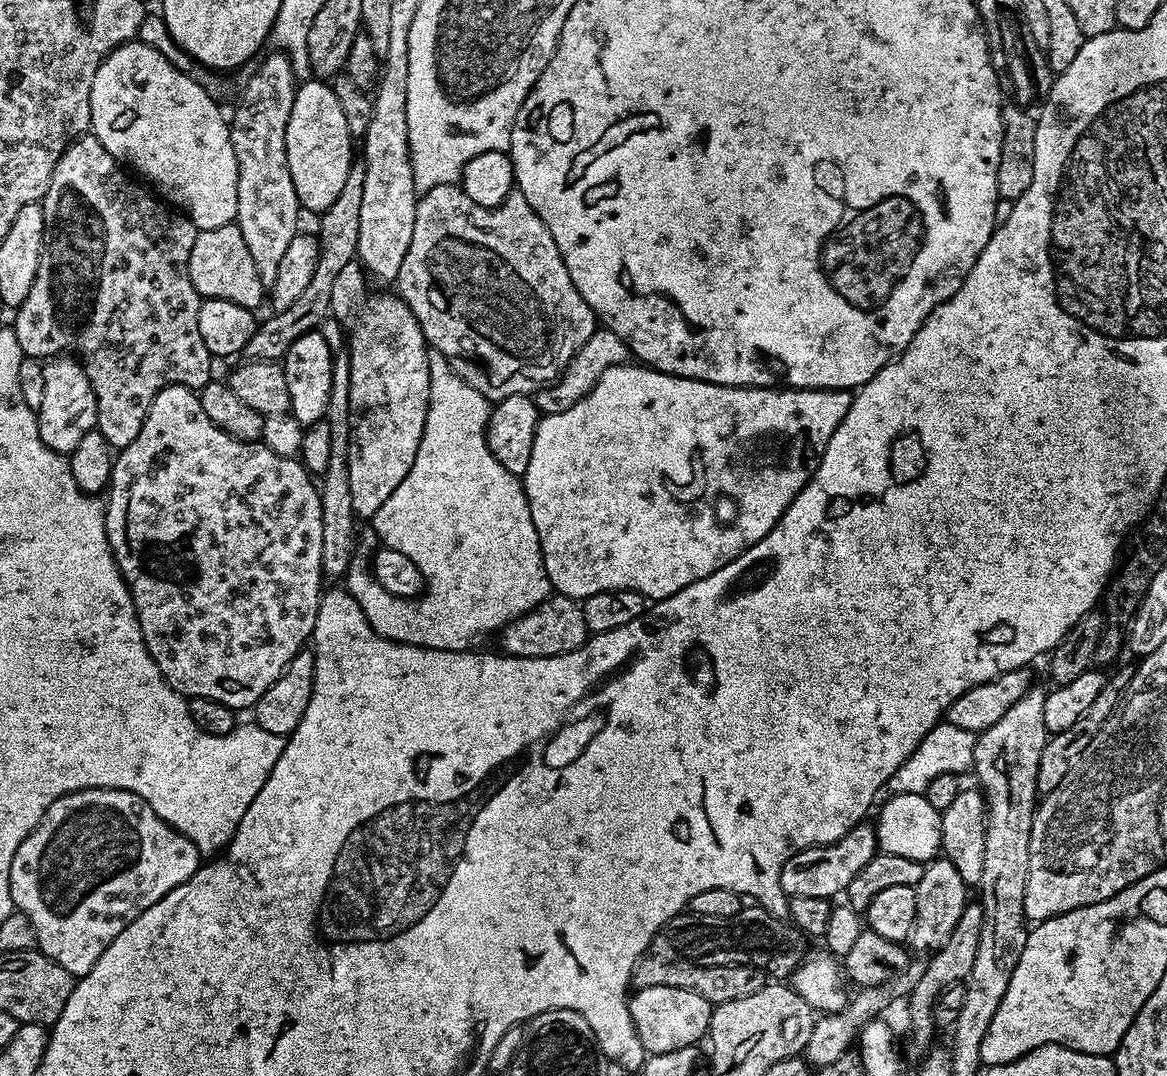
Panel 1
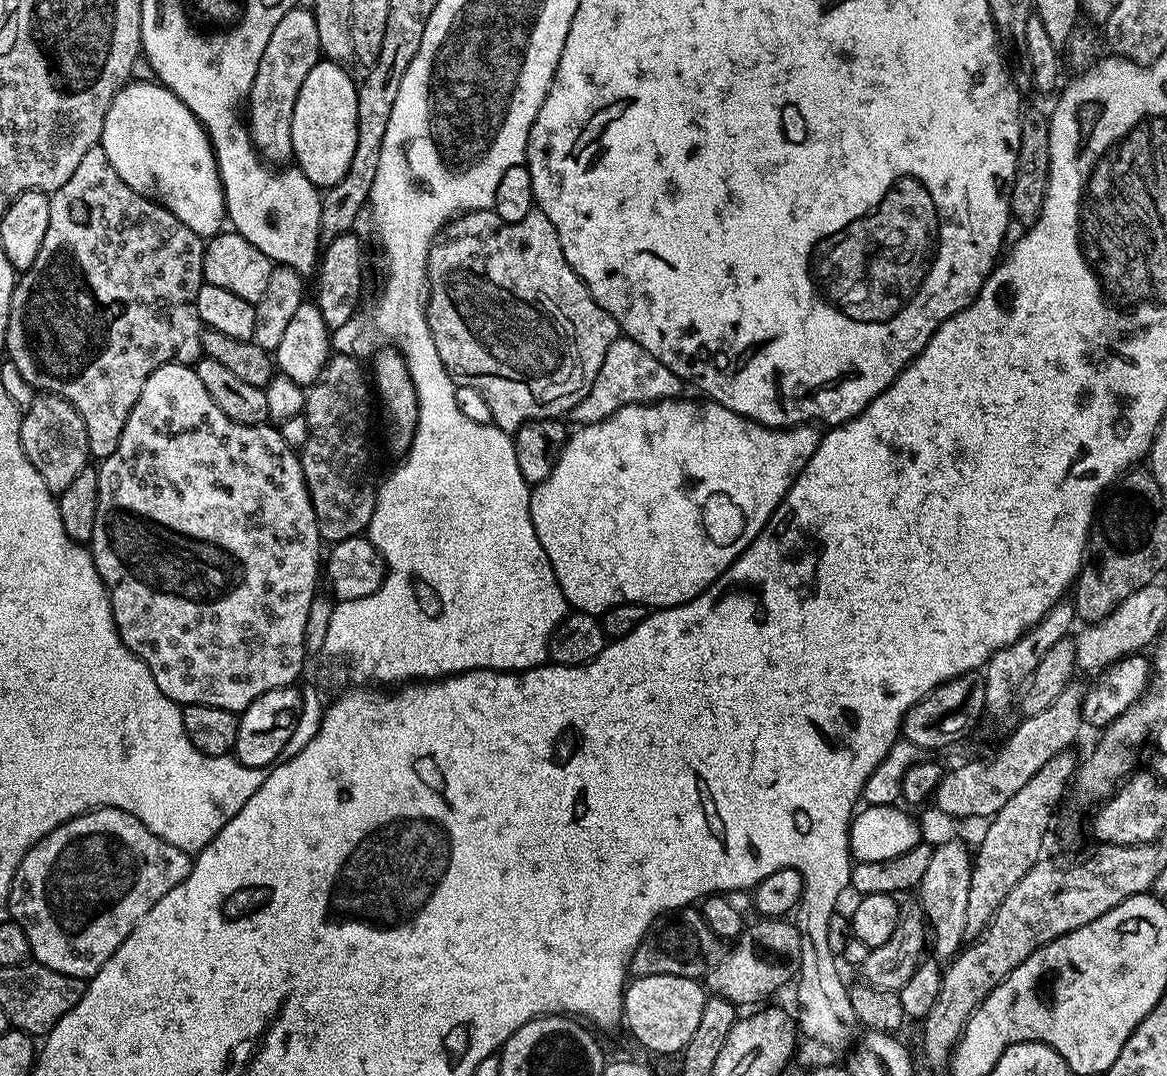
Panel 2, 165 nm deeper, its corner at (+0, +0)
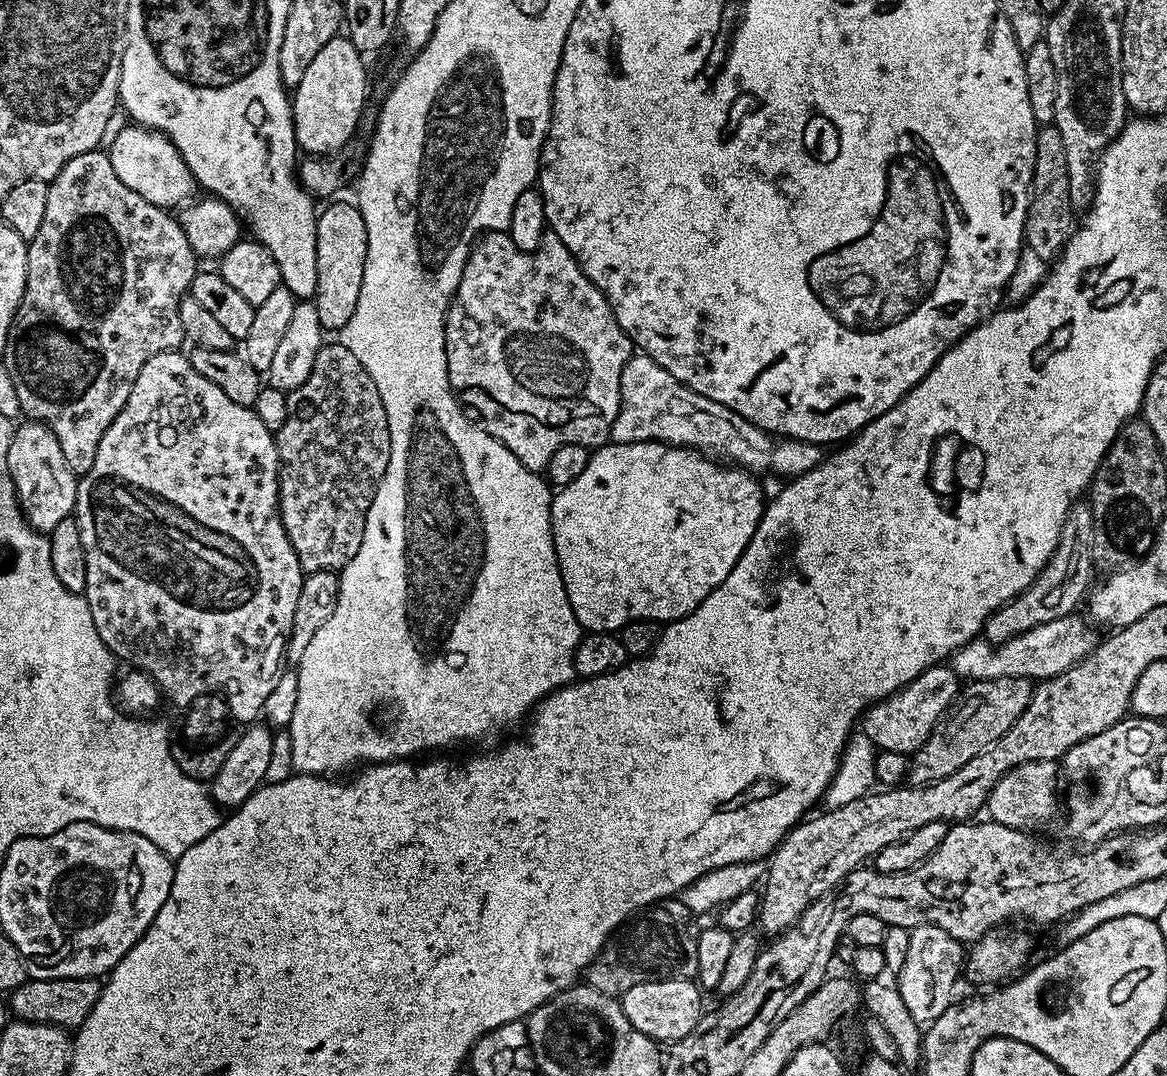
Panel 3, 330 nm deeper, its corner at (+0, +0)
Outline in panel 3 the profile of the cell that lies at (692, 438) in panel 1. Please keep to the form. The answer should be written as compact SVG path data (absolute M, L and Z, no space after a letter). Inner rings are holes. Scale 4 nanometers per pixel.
M657 440L634 442L633 444L609 442L595 449L588 457L586 470L582 470L582 474L578 474L578 478L574 478L574 482L559 489L552 497L554 550L558 558L562 582L566 586L566 598L570 598L574 618L578 618L581 629L588 634L593 632L616 634L631 620L671 622L680 620L686 614L693 612L722 583L726 574L730 574L730 570L734 570L738 558L746 550L746 546L762 518L766 507L766 495L764 496L764 492L756 480L759 479L753 473L739 466L725 466L695 448L676 448L673 444L659 444Z

